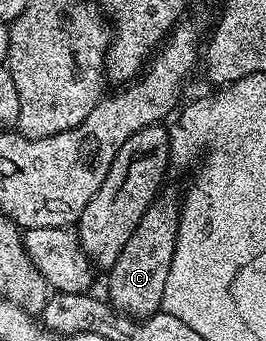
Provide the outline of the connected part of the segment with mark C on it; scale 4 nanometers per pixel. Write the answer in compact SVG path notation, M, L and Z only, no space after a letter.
M164 192L156 197L155 202L141 215L141 223L137 223L137 231L125 243L121 255L117 255L117 263L109 271L111 277L107 281L107 293L112 305L120 313L140 319L160 312L165 295L165 279L169 279L169 267L173 263L173 251L177 247L179 234L180 202L175 201L171 193Z

